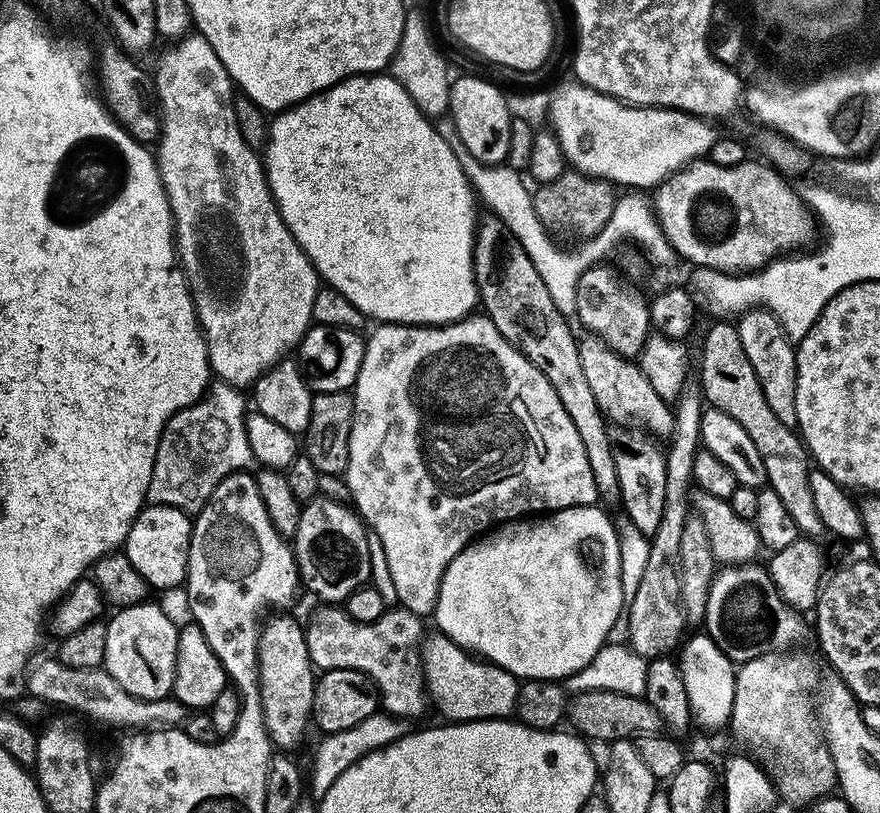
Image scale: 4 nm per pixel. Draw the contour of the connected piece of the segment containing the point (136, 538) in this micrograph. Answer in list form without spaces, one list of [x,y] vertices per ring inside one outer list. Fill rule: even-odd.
[[[148,504],[141,508],[128,531],[122,551],[130,566],[142,574],[149,589],[176,588],[188,578],[188,555],[192,537],[193,517],[179,506]]]

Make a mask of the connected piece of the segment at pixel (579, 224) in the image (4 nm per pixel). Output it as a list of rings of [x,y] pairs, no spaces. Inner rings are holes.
[[[566,170],[554,182],[539,185],[532,192],[532,205],[538,214],[538,218],[544,223],[545,229],[549,233],[557,234],[561,232],[564,236],[577,236],[577,241],[583,242],[591,236],[597,236],[610,222],[610,214],[614,214],[614,206],[618,199],[618,192],[609,181],[600,180],[596,176],[587,176],[585,172]]]

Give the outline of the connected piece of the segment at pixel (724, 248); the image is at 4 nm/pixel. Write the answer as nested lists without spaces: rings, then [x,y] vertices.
[[[707,158],[693,160],[673,176],[667,176],[655,189],[656,221],[681,261],[689,260],[689,265],[712,268],[715,272],[747,274],[785,254],[807,249],[815,236],[817,239],[817,221],[801,193],[796,193],[777,169],[764,162],[755,164],[754,160],[749,158],[734,166],[718,166]]]

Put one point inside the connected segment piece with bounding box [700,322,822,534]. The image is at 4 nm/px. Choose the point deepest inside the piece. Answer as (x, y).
(728, 381)

